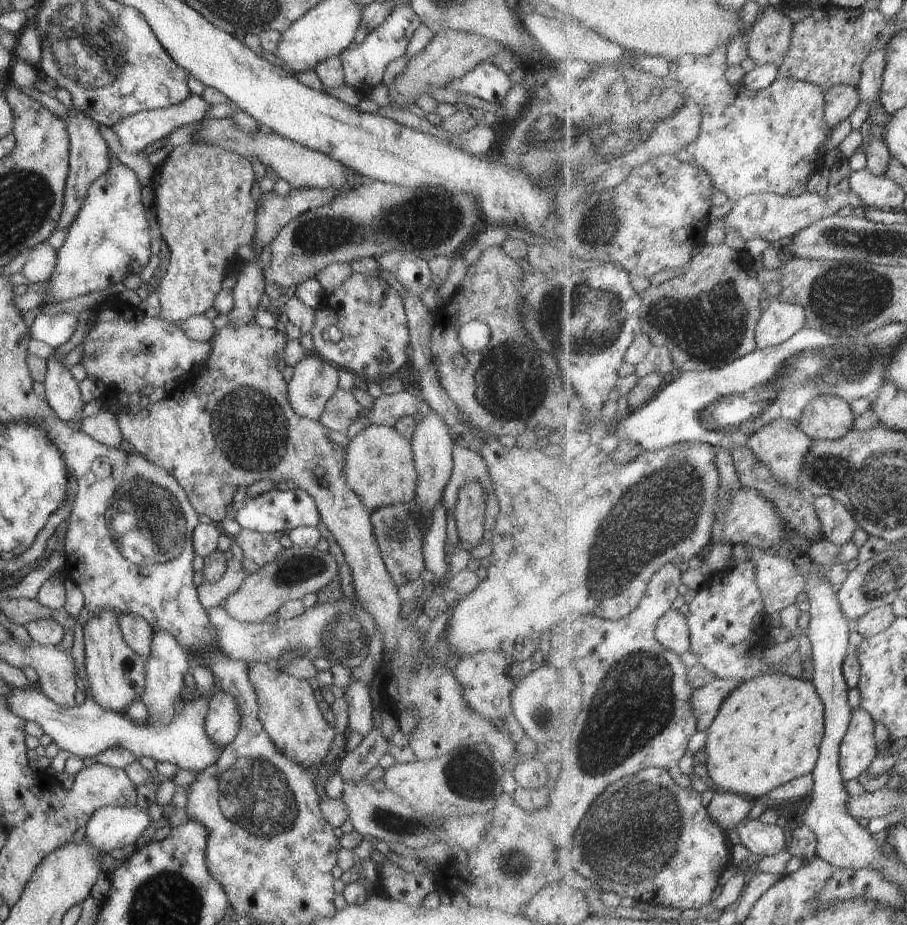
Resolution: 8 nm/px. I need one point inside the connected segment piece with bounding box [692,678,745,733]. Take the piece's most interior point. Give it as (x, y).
(707, 700)

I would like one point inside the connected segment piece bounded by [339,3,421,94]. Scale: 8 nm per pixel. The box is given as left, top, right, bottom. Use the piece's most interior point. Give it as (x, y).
(363, 65)

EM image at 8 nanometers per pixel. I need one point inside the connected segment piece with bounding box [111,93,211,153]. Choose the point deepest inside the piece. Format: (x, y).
(136, 131)

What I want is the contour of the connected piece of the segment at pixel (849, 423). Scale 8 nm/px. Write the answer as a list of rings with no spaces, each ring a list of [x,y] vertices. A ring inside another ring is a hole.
[[[817,395],[797,424],[813,440],[836,441],[853,430],[853,420],[849,402],[835,395]]]

